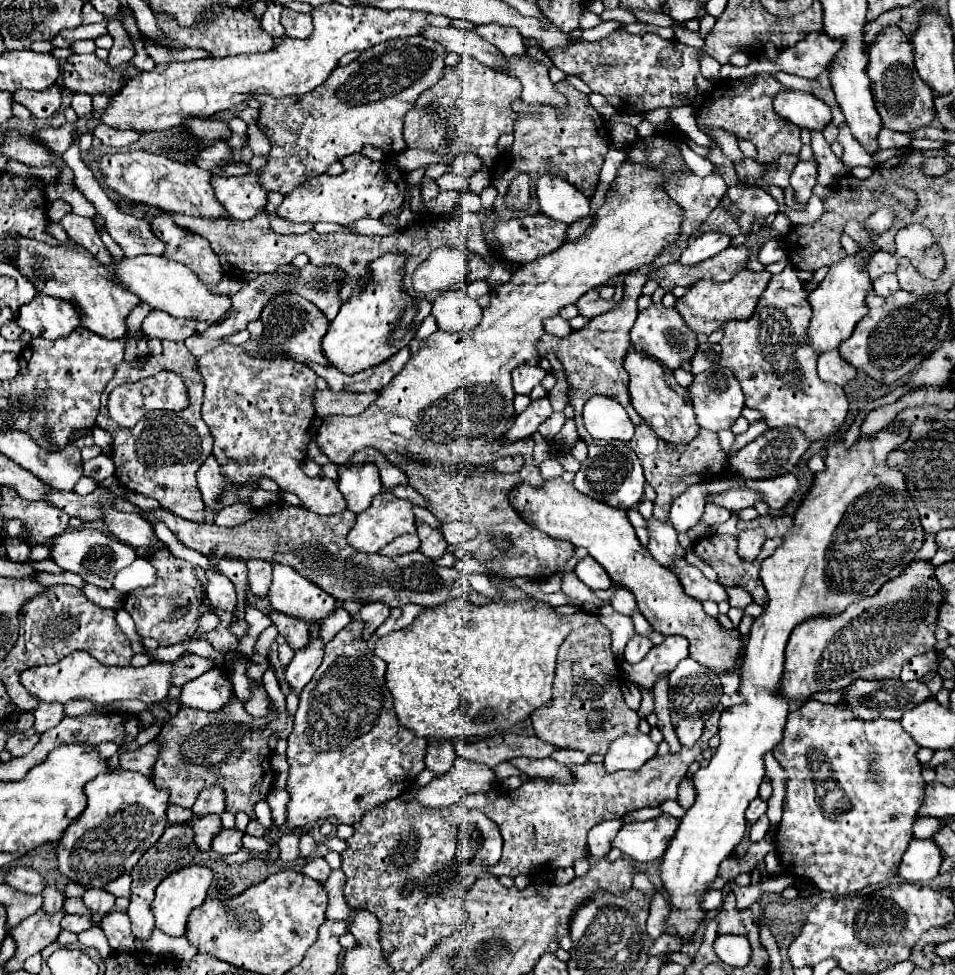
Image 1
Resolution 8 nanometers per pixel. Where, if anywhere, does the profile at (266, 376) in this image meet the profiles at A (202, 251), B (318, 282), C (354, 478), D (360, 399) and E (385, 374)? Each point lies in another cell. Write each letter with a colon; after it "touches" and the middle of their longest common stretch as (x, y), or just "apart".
A: apart
B: touches (210, 350)
C: touches (341, 495)
D: touches (313, 402)
E: touches (312, 369)

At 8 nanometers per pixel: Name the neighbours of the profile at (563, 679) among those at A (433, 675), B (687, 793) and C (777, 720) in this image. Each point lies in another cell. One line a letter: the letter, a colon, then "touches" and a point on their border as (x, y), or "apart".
A: touches (555, 665)
B: apart
C: apart

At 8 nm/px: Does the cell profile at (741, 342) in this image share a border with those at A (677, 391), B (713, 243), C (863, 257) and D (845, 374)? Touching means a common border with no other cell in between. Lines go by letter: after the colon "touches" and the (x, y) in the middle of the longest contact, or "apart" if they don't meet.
A: apart
B: apart
C: touches (808, 326)
D: touches (821, 378)

